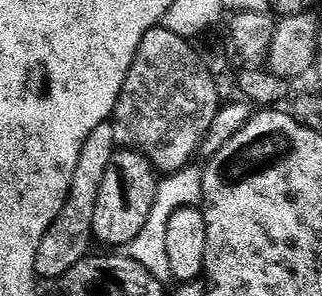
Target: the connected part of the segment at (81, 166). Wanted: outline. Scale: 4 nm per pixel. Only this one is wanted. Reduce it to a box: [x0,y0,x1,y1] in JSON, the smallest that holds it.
[35,121,115,280]

